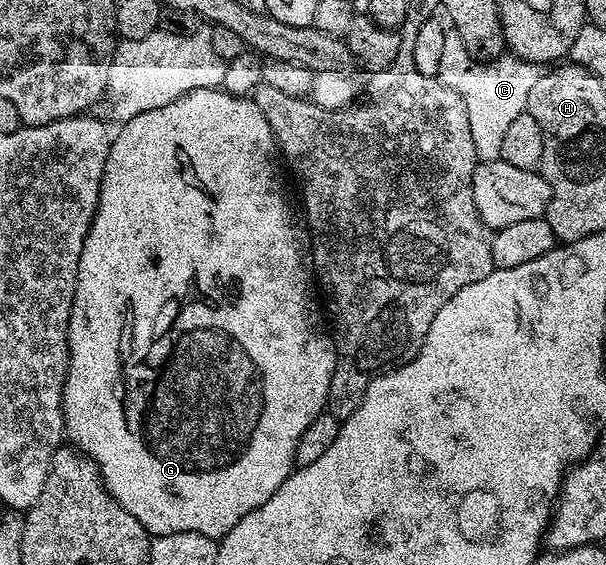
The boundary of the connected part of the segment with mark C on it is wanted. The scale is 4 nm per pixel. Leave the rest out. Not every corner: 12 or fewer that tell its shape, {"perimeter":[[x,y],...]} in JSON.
{"perimeter":[[448,29],[438,78],[465,100],[480,161],[500,159],[540,73],[472,57]]}

